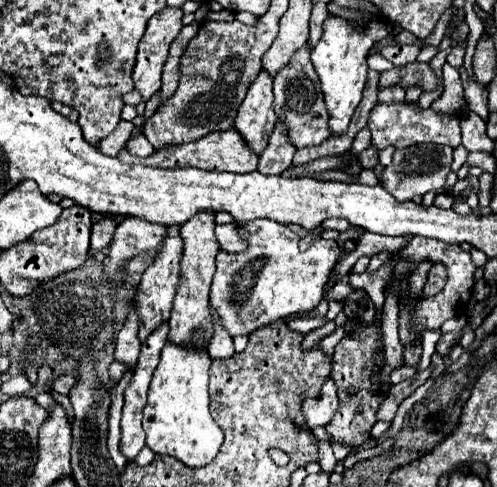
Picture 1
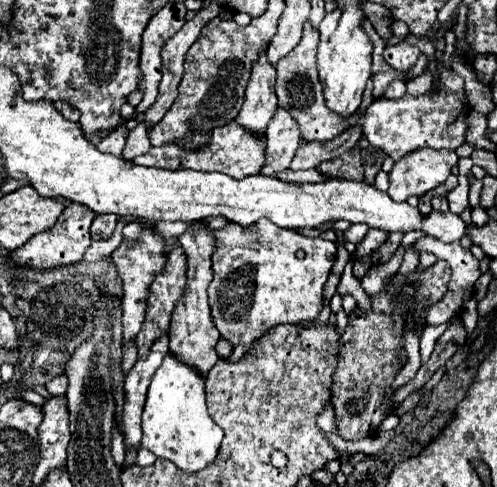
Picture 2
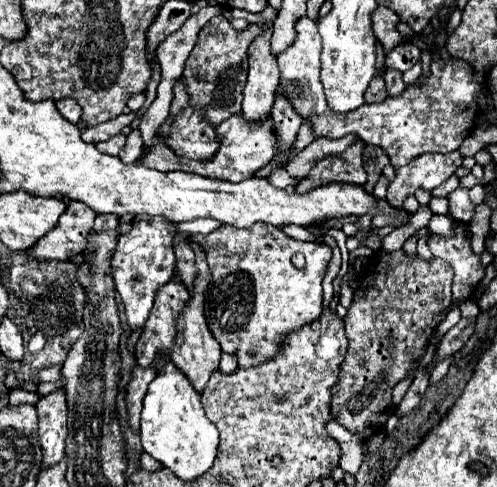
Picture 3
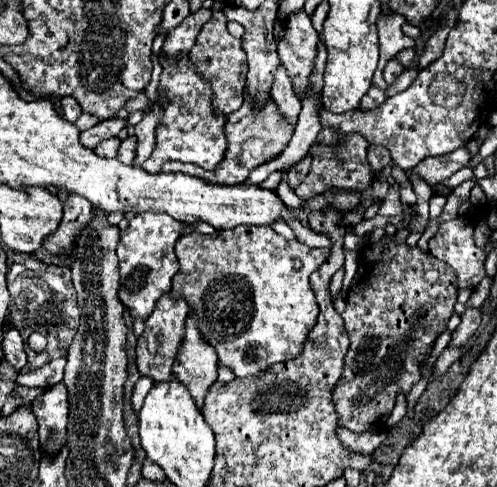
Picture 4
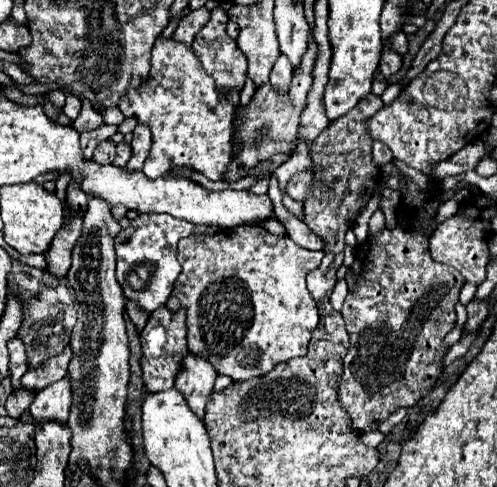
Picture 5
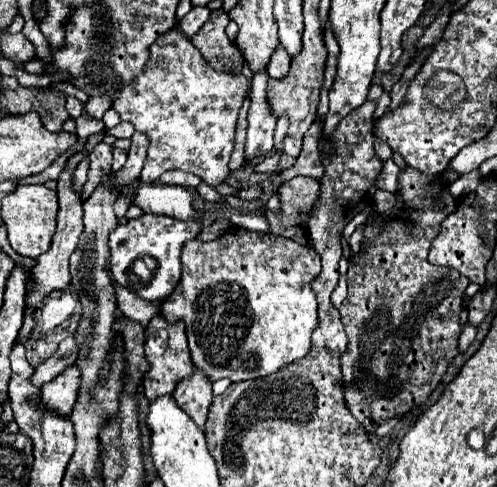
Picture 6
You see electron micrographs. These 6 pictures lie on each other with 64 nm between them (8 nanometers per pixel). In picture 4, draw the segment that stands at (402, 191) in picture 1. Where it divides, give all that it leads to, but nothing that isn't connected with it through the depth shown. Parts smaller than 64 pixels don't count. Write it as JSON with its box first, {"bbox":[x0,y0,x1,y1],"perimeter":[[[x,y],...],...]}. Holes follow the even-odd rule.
{"bbox":[378,148,472,216],"perimeter":[[[458,148],[456,152],[450,152],[448,156],[436,156],[436,158],[428,158],[428,160],[422,160],[414,170],[410,172],[416,172],[420,174],[430,186],[436,186],[440,184],[442,180],[450,178],[454,172],[458,172],[460,168],[466,168],[470,166],[470,160],[472,160],[472,154],[466,150],[466,148]],[[398,184],[390,186],[386,200],[378,208],[378,214],[382,216],[396,216],[396,214],[400,214],[400,186]]]}

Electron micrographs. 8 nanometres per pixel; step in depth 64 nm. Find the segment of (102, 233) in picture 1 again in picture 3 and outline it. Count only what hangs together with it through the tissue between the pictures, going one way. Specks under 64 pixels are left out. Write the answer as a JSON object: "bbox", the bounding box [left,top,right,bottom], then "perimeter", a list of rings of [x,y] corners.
{"bbox":[94,214,120,230],"perimeter":[[[98,214],[98,216],[96,216],[96,222],[94,222],[94,228],[96,228],[96,230],[118,228],[118,220],[120,220],[118,214]]]}

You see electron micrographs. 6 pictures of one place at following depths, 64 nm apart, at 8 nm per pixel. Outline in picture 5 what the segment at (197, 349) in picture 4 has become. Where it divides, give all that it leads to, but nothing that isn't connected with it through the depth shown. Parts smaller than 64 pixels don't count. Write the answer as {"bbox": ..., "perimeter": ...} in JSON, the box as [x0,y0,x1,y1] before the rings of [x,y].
{"bbox":[176,354,216,420],"perimeter":[[[192,354],[184,358],[182,370],[176,378],[176,390],[182,392],[182,396],[186,396],[188,408],[192,408],[192,412],[200,420],[204,418],[204,408],[210,400],[214,380],[216,380],[216,372],[212,364],[208,364],[208,360],[196,358]]]}

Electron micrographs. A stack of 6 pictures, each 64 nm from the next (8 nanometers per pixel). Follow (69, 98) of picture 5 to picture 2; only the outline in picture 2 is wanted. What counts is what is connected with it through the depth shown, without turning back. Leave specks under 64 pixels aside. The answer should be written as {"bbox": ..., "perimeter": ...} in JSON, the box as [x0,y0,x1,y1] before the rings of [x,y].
{"bbox":[54,102,80,122],"perimeter":[[[56,102],[54,106],[56,106],[56,110],[58,110],[66,120],[70,120],[70,122],[78,122],[80,112],[78,112],[72,104],[68,104],[68,102]]]}

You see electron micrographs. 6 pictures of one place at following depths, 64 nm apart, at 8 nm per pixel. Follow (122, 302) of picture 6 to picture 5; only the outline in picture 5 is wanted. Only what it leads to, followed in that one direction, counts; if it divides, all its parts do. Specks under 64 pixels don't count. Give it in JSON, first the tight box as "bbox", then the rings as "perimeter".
{"bbox":[126,300,148,330],"perimeter":[[[126,300],[126,314],[130,316],[130,320],[132,320],[134,326],[138,328],[138,330],[144,328],[146,318],[148,318],[148,312],[146,312],[146,310],[142,310],[138,304]]]}

